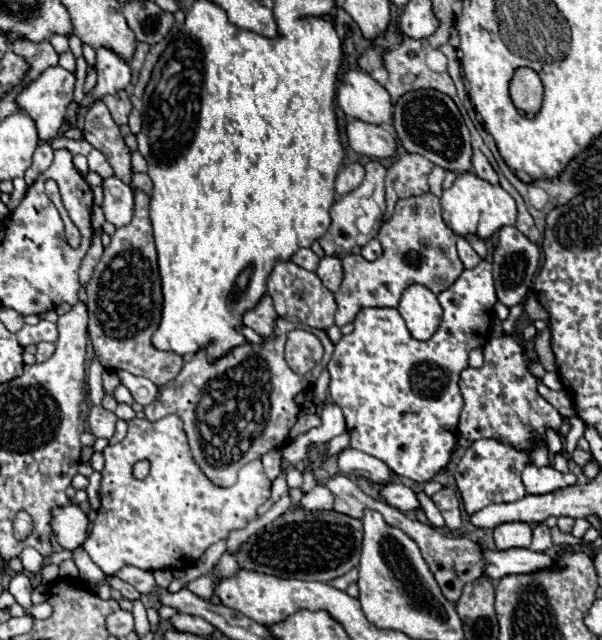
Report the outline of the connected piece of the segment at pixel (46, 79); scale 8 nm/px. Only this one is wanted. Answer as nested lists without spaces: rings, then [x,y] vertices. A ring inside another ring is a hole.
[[[55,66],[55,68],[47,68],[47,72],[43,72],[37,80],[33,80],[17,96],[19,106],[35,120],[41,142],[49,142],[55,136],[59,136],[59,130],[65,124],[65,112],[67,112],[69,104],[73,102],[73,88],[75,88],[75,74],[71,74],[69,70],[65,70],[61,66]]]

